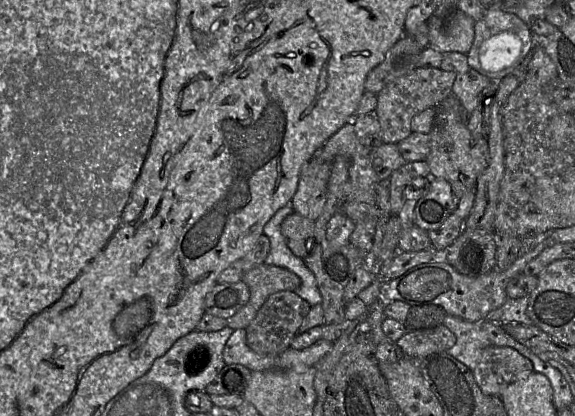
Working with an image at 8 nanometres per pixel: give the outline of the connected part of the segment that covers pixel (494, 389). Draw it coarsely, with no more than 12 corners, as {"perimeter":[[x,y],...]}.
{"perimeter":[[488,346],[473,374],[483,393],[500,397],[532,371],[515,349]]}

